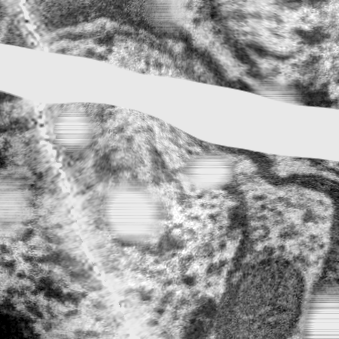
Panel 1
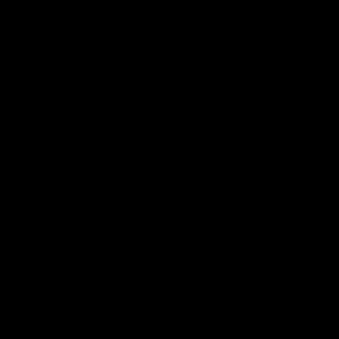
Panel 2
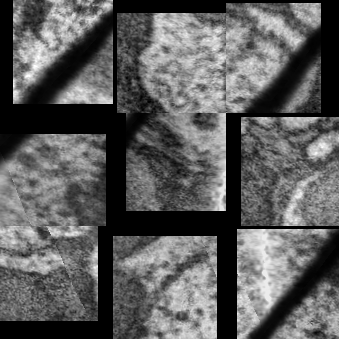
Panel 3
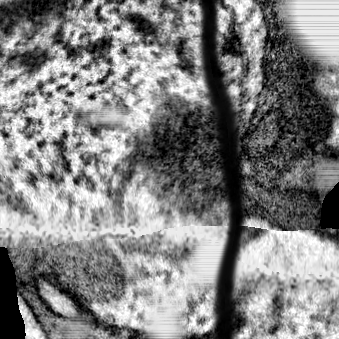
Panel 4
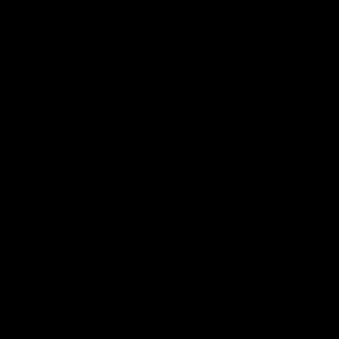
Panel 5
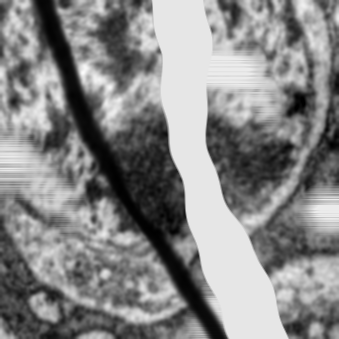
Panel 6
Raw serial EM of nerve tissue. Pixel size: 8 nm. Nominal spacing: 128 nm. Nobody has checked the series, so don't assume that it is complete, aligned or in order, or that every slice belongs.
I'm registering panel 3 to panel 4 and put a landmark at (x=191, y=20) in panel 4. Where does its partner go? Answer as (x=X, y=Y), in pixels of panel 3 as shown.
(x=59, y=173)

